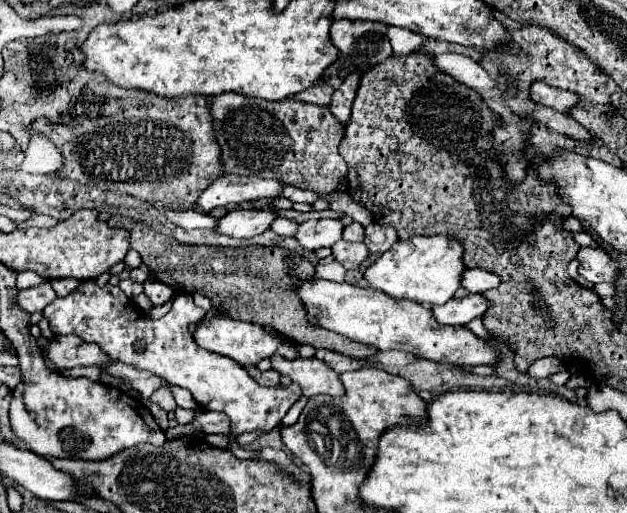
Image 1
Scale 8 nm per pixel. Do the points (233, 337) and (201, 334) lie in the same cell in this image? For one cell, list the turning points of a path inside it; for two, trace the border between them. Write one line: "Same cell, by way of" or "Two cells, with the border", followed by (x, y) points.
Same cell, by way of (215, 344)

